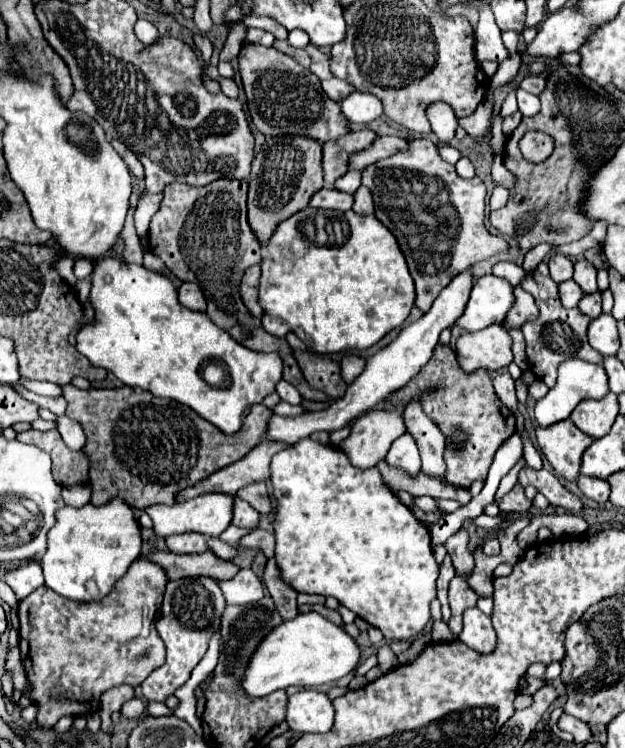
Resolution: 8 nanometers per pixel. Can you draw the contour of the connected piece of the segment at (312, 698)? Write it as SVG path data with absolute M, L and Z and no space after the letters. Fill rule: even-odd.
M301 690L289 696L287 722L295 732L329 732L333 726L333 704L325 692Z

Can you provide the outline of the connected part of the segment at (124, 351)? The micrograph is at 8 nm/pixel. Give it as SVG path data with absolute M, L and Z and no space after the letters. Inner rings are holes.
M107 258L99 262L93 272L93 286L89 300L95 308L95 322L79 330L77 350L83 356L87 356L89 362L93 362L93 366L113 372L127 386L139 386L155 396L165 396L169 400L177 400L193 408L197 414L201 414L201 418L209 420L225 434L235 434L243 424L241 414L245 412L245 408L259 404L265 396L269 396L275 390L277 382L281 380L283 360L277 352L263 354L241 346L229 334L225 334L225 330L213 324L205 312L195 312L181 306L173 282L159 272L147 270L145 266L129 264L117 258ZM105 276L111 276L111 280L105 282ZM207 360L221 360L227 366L229 372L227 388L209 386L201 378L199 366Z

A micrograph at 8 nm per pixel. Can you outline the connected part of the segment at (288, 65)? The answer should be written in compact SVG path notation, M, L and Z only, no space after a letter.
M257 44L243 46L239 54L239 74L243 78L253 124L265 136L301 134L319 142L327 142L349 132L339 104L321 90L319 78L309 68L299 66L293 58L279 52L277 48Z

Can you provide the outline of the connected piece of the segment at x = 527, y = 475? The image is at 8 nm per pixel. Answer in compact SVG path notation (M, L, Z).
M525 466L519 472L519 484L525 486L535 486L547 500L551 506L561 506L573 514L583 510L583 502L579 496L575 496L573 492L569 492L549 470L533 470L529 466Z

